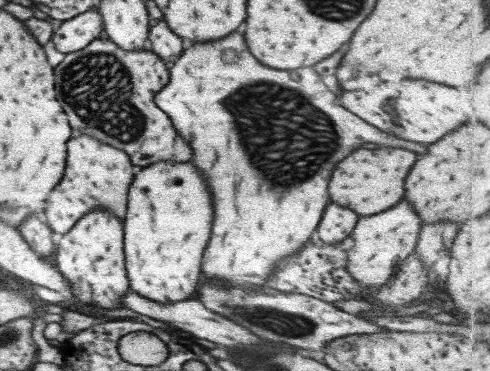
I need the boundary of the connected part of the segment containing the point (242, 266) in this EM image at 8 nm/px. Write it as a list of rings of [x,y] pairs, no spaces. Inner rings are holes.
[[[231,32],[223,40],[215,40],[211,44],[191,44],[191,48],[180,52],[168,70],[165,86],[155,93],[155,104],[171,119],[175,130],[189,143],[193,164],[207,176],[209,188],[213,192],[213,208],[217,210],[213,212],[211,238],[203,250],[201,276],[231,286],[231,291],[233,288],[247,292],[273,291],[266,284],[273,278],[270,274],[276,264],[303,248],[303,244],[309,242],[312,232],[316,230],[321,212],[329,200],[327,180],[339,160],[343,160],[351,150],[359,148],[365,142],[403,148],[416,155],[427,152],[417,143],[387,136],[385,132],[365,124],[345,108],[333,104],[333,98],[335,96],[311,68],[281,72],[259,64],[247,52],[247,46],[239,32]],[[283,92],[287,100],[279,100],[277,108],[271,110],[273,100],[277,100],[277,96]],[[249,96],[255,102],[247,102]],[[275,122],[285,134],[275,134]],[[356,126],[365,126],[365,134],[357,134]]]

